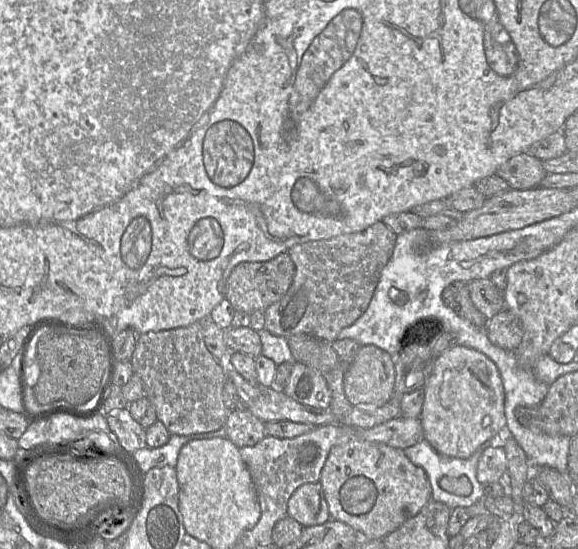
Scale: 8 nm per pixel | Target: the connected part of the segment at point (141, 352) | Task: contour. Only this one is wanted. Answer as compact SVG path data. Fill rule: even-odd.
M195 322L187 327L163 330L159 332L151 331L140 334L130 362L133 368L133 374L137 374L145 384L147 398L155 408L157 419L164 424L164 426L171 435L189 436L191 434L214 432L226 425L228 415L231 412L226 408L223 402L223 388L226 381L228 380L226 374L226 365L216 360L213 355L208 351L204 342L202 322Z

